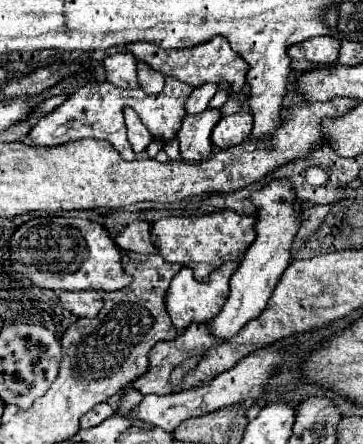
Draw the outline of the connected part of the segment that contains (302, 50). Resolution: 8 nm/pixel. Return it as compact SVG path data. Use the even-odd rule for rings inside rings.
M330 36L308 38L288 48L288 54L296 60L308 60L312 64L326 64L326 66L338 60L338 52L340 52L340 42Z

